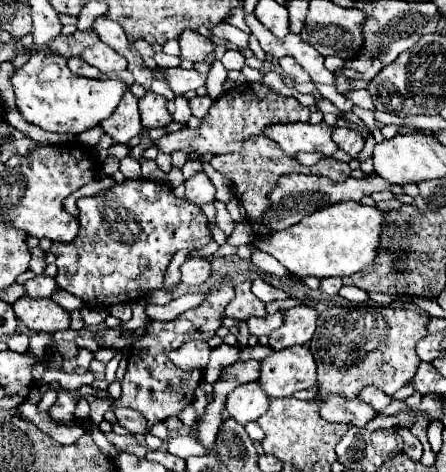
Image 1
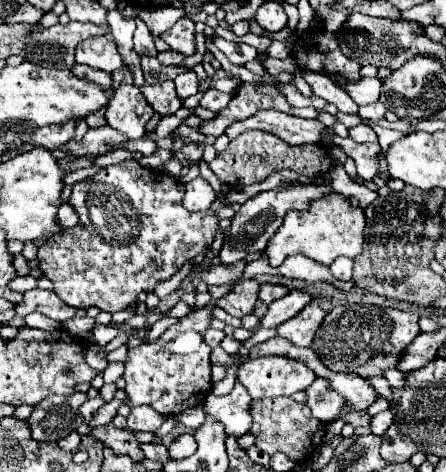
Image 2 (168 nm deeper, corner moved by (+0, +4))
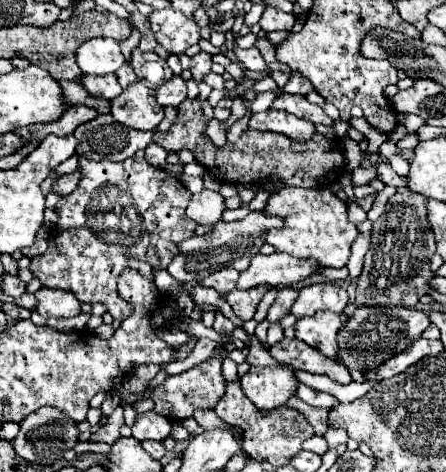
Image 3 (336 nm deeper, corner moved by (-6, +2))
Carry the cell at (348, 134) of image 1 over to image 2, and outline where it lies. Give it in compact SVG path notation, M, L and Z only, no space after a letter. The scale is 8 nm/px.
M334 135L334 143L340 145L346 151L346 155L356 161L358 175L362 179L374 179L378 175L378 165L376 165L376 157L380 153L378 143L356 143L350 137L342 139L338 135Z

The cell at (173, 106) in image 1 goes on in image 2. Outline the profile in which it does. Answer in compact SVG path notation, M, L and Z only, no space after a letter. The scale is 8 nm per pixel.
M190 69L184 71L184 73L180 73L180 75L174 79L174 83L176 83L176 93L178 93L180 99L186 99L186 97L198 93L198 77L196 77L196 73L190 71Z

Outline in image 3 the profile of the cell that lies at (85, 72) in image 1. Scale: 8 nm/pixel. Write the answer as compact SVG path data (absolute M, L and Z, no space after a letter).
M84 75L82 77L82 85L86 87L86 91L94 97L106 97L106 99L114 99L122 93L122 87L118 85L116 75L106 75L106 77L94 77L94 75Z

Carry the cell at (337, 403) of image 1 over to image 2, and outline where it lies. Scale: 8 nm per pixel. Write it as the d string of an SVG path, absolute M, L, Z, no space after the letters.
M316 379L306 389L306 405L310 407L316 419L320 419L322 423L328 423L340 413L344 399L328 385L326 379Z

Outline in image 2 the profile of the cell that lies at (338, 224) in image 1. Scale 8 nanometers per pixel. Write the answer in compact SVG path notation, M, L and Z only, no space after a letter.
M330 193L320 199L310 201L310 209L304 211L288 211L282 225L268 241L266 255L272 267L284 263L288 255L300 253L322 265L332 265L336 257L346 255L354 259L360 255L364 245L364 211L360 207L352 207L350 201L340 193Z

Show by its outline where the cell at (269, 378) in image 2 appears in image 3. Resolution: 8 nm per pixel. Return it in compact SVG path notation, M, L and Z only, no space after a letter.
M250 367L240 379L240 385L244 395L258 409L274 409L296 393L298 379L290 367Z

